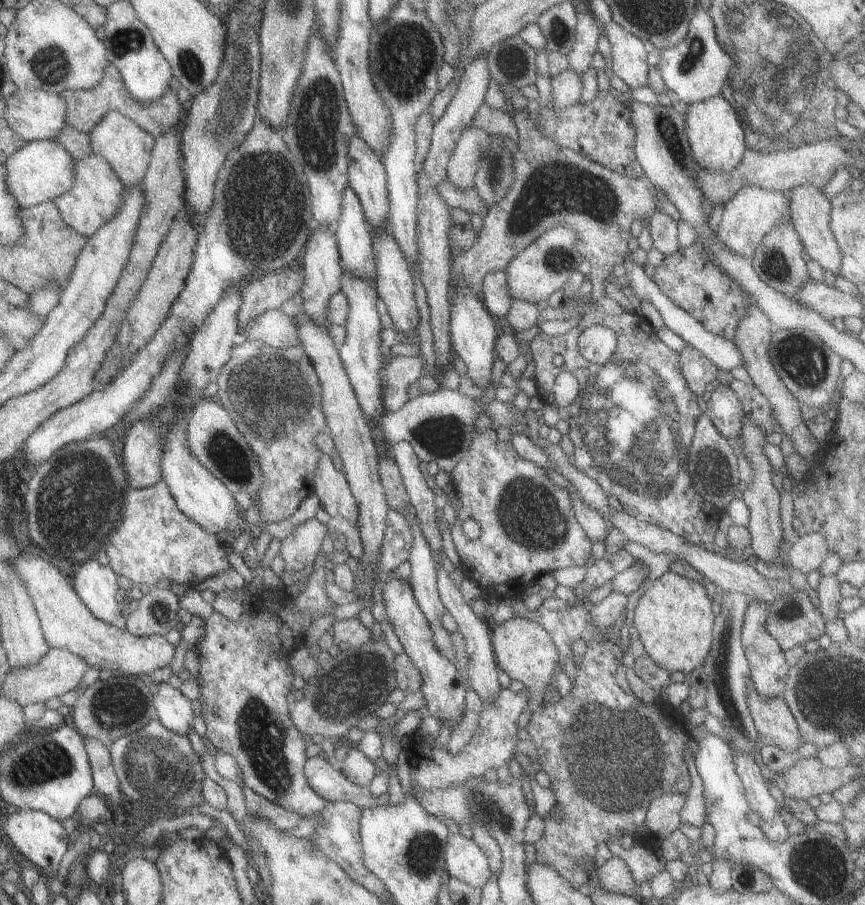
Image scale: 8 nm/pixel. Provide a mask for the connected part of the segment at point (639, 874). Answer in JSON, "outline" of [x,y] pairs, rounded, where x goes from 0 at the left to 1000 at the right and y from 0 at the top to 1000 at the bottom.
{"outline":[[[708,928],[702,930],[705,941],[710,947],[717,947],[721,952],[731,970],[735,972],[735,977],[750,973],[755,968],[768,962],[768,950],[761,948],[761,944],[756,939],[750,939],[741,933],[735,933],[731,937],[719,937],[716,931]]]}

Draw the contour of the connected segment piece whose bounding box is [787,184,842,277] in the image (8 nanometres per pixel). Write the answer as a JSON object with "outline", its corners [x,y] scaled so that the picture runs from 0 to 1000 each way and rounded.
{"outline":[[[926,203],[910,212],[912,218],[912,236],[918,254],[925,261],[931,278],[948,292],[954,301],[960,299],[964,305],[971,305],[971,292],[973,292],[973,278],[962,254],[960,254],[961,225],[950,210],[939,203]]]}

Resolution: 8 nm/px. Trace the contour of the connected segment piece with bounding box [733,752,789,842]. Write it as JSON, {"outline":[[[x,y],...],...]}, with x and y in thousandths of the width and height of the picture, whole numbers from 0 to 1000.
{"outline":[[[849,832],[849,844],[860,869],[867,896],[879,902],[877,914],[886,926],[906,930],[912,925],[910,912],[902,902],[902,892],[888,874],[888,864],[881,859],[879,848],[872,841],[871,833]]]}

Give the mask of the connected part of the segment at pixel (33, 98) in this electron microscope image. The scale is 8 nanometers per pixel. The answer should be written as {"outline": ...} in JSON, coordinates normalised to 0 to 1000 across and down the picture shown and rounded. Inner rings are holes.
{"outline":[[[18,98],[7,110],[5,130],[30,158],[64,154],[76,139],[76,113],[68,104]]]}

